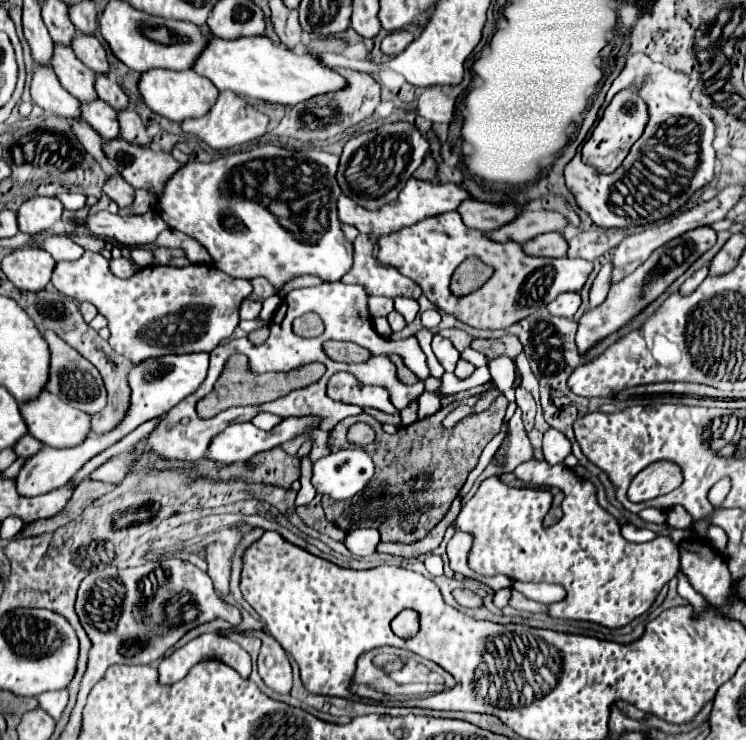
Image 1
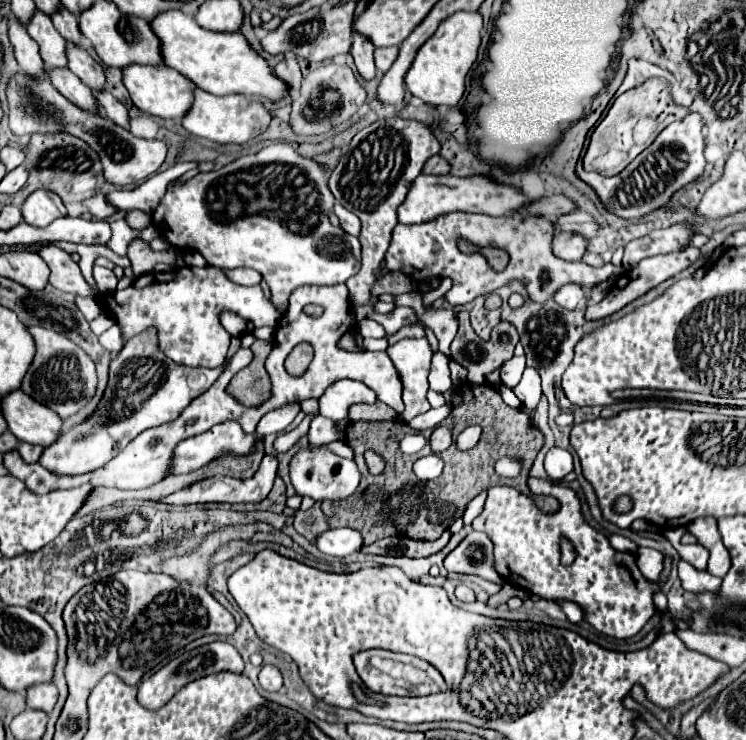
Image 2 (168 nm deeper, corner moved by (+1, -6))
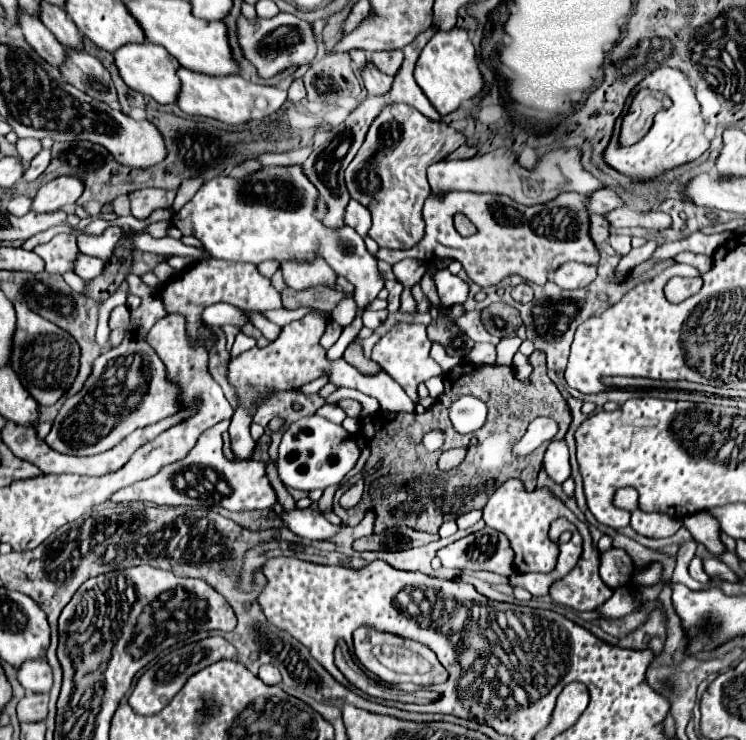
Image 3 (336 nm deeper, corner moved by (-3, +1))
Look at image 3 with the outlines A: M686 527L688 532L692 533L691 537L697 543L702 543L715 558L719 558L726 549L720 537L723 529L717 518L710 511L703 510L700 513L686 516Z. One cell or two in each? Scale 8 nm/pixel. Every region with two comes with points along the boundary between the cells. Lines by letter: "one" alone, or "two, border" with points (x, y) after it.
A: one

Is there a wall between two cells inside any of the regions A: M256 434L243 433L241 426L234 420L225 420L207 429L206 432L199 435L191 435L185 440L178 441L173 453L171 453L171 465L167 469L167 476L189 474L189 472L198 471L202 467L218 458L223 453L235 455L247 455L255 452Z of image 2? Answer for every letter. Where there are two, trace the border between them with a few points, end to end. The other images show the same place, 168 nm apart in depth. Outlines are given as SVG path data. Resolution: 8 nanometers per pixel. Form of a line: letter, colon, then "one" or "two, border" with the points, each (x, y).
A: one

